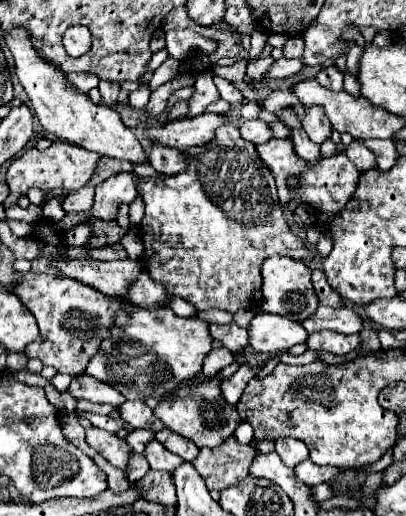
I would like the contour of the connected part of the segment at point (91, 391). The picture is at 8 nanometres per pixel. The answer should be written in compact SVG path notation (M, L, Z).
M90 375L74 377L68 391L76 399L88 399L92 403L110 403L114 407L118 407L126 401L126 397L122 397L122 393L118 393L114 387L94 379Z

